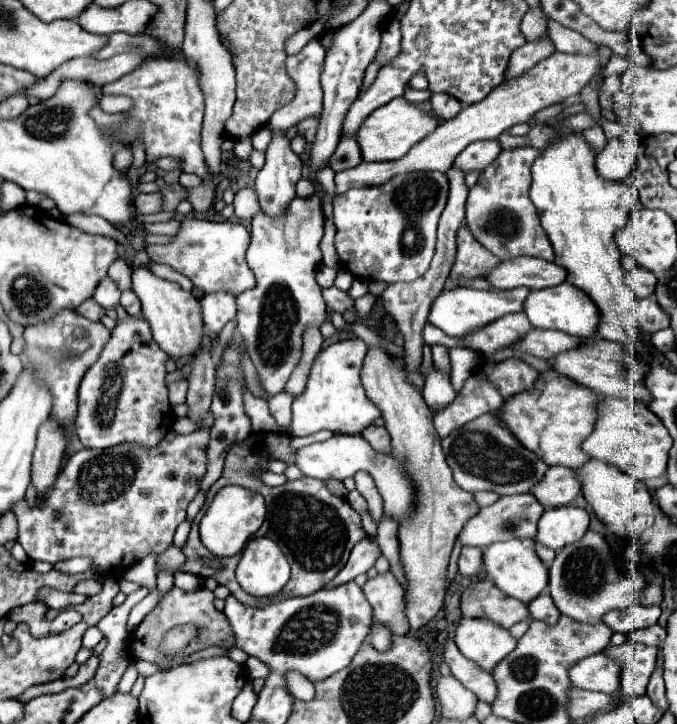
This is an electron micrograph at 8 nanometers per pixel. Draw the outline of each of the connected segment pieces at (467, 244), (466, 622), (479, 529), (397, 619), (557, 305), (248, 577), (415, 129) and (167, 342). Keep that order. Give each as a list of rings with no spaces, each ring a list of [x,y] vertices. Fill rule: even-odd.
[[[461,226],[457,232],[457,256],[455,256],[455,264],[451,268],[449,280],[445,282],[445,288],[455,288],[453,278],[465,276],[465,278],[473,278],[473,276],[487,276],[487,272],[499,264],[499,258],[495,258],[495,254],[491,254],[483,244],[477,242],[477,238],[471,234],[471,230],[467,226]]]
[[[461,618],[455,632],[455,644],[465,658],[491,674],[493,668],[515,648],[517,640],[509,630],[503,630],[493,622]]]
[[[513,494],[513,496],[501,496],[495,504],[481,508],[479,514],[475,514],[459,532],[457,540],[461,546],[479,546],[485,548],[493,542],[503,542],[511,538],[535,538],[537,534],[537,520],[543,514],[543,506],[535,500],[531,494]]]
[[[391,572],[377,574],[363,586],[365,598],[373,608],[373,618],[387,626],[391,634],[407,634],[409,622],[405,616],[405,594]]]
[[[563,282],[555,288],[543,288],[543,290],[531,290],[523,310],[527,312],[527,318],[531,322],[533,328],[539,330],[559,330],[577,338],[593,338],[597,332],[597,324],[599,324],[599,314],[597,314],[597,306],[591,302],[591,298],[577,290],[573,284]]]
[[[253,538],[237,564],[237,582],[257,598],[275,596],[289,580],[289,562],[271,538]]]
[[[395,98],[389,104],[377,108],[369,114],[369,118],[361,124],[357,136],[359,146],[365,162],[385,162],[385,160],[397,160],[403,154],[407,154],[417,142],[421,142],[427,134],[431,134],[437,128],[437,118],[419,106],[411,104],[407,98]]]
[[[133,268],[133,292],[141,300],[141,316],[149,322],[155,342],[171,358],[191,356],[203,338],[203,320],[199,312],[199,302],[191,292],[183,290],[179,284],[157,278],[149,268]]]

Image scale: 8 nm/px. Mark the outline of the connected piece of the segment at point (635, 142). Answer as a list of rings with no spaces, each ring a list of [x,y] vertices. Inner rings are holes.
[[[627,130],[621,138],[607,142],[605,150],[597,156],[597,174],[603,180],[623,182],[637,166],[637,154],[641,150],[641,140],[633,130]]]

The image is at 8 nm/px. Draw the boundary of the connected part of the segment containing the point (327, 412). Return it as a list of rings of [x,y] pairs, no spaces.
[[[359,338],[341,340],[323,348],[311,368],[305,392],[293,402],[293,422],[289,428],[291,436],[307,436],[319,430],[331,430],[335,434],[361,434],[375,418],[379,410],[365,396],[363,384],[359,380],[361,364],[367,352],[367,344]]]

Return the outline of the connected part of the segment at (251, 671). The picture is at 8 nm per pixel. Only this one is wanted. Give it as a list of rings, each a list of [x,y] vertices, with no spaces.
[[[253,656],[248,658],[244,665],[244,668],[247,676],[251,679],[265,679],[270,673],[269,667]]]

